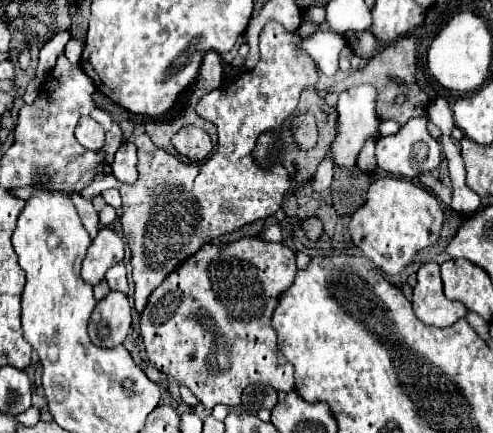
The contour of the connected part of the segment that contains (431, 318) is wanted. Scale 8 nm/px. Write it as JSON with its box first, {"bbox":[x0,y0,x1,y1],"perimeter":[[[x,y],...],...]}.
{"bbox":[412,262,468,326],"perimeter":[[[430,262],[422,264],[418,270],[418,284],[412,296],[414,314],[430,326],[452,326],[456,320],[466,318],[468,310],[460,302],[452,302],[442,292],[440,266]]]}

